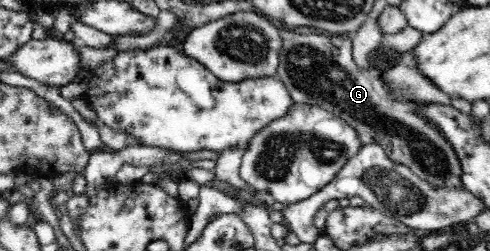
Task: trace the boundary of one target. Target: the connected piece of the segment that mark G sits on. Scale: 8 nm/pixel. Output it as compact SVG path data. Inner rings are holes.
M278 29L282 35L278 79L286 85L295 102L318 105L333 112L355 128L362 147L379 144L392 162L407 166L435 188L465 189L460 178L460 161L450 143L433 124L417 116L417 103L394 99L380 88L376 72L358 68L354 63L350 34L327 38L319 34Z

